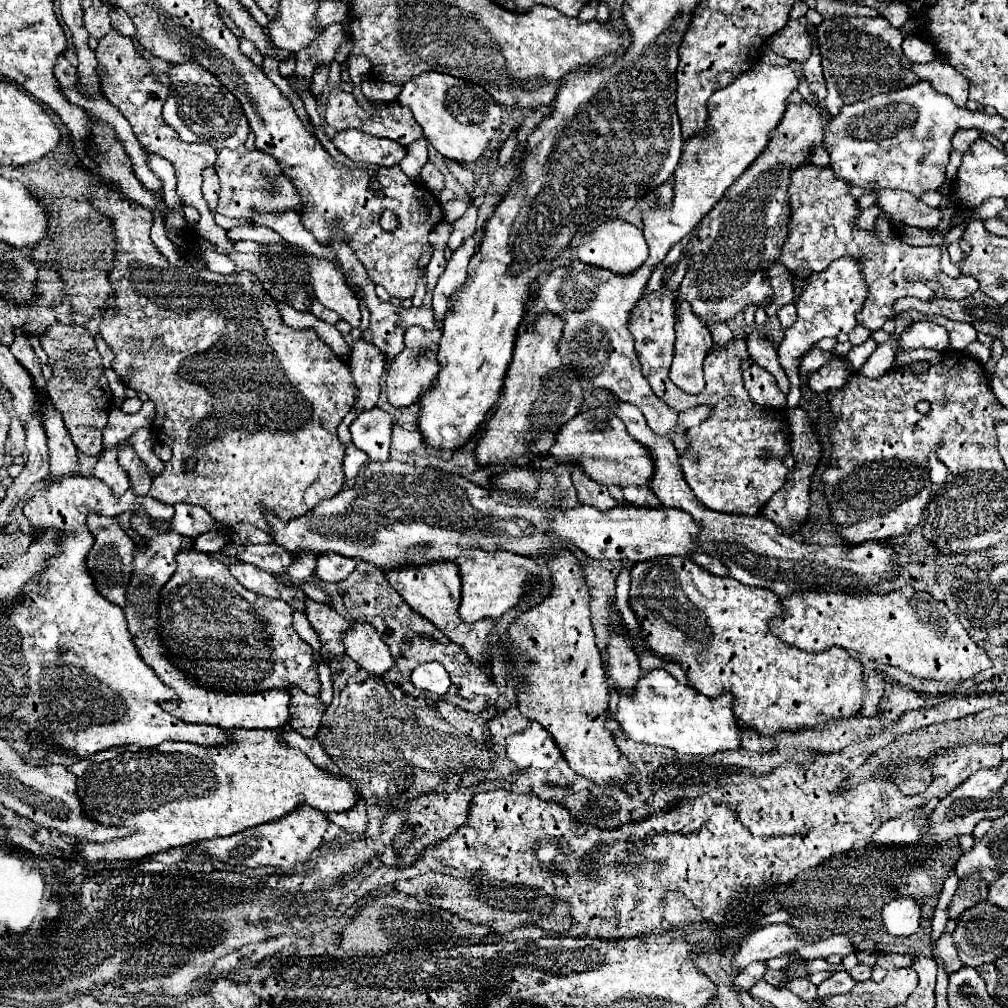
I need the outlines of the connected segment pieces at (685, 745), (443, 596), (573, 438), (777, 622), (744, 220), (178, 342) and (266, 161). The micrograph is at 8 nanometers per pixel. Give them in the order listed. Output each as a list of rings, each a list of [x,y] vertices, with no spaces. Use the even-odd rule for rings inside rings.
[[[646,670],[632,694],[618,690],[618,710],[614,720],[630,740],[666,746],[682,754],[710,756],[714,752],[736,750],[740,746],[738,722],[730,704],[730,692],[724,692],[718,698],[708,698],[698,690],[678,682],[666,670]]]
[[[454,562],[420,564],[418,568],[414,568],[414,564],[410,564],[410,568],[396,568],[396,572],[384,572],[384,576],[390,582],[390,586],[406,600],[406,604],[410,604],[418,614],[422,614],[430,622],[434,622],[434,626],[438,630],[442,630],[452,642],[460,644],[466,650],[466,654],[476,654],[480,666],[486,662],[486,658],[488,658],[488,638],[498,636],[496,630],[494,630],[496,620],[482,620],[482,622],[466,624],[458,616],[460,574],[458,574],[458,566]]]
[[[606,408],[582,410],[570,422],[566,422],[556,432],[554,444],[546,456],[560,462],[560,464],[580,466],[582,472],[590,480],[604,484],[604,486],[648,484],[648,480],[652,476],[652,456],[648,454],[648,450],[642,444],[638,444],[636,440],[632,440],[626,432],[624,422]]]
[[[912,586],[886,594],[846,596],[846,592],[798,592],[786,596],[784,614],[772,620],[770,632],[806,652],[840,646],[870,660],[892,664],[920,678],[964,680],[992,666],[948,606]]]
[[[800,102],[800,104],[788,104],[786,106],[786,112],[784,112],[784,118],[780,120],[780,124],[778,124],[778,128],[770,134],[770,144],[766,146],[766,150],[762,152],[762,156],[758,156],[758,160],[754,160],[754,164],[726,190],[726,196],[722,196],[722,200],[704,216],[704,220],[702,220],[702,224],[700,224],[700,232],[698,232],[698,236],[688,244],[688,252],[692,254],[692,260],[690,260],[690,266],[688,266],[688,274],[684,276],[684,280],[682,280],[682,284],[680,284],[680,288],[678,288],[678,300],[676,300],[676,310],[678,310],[678,302],[682,302],[682,300],[688,300],[690,304],[692,304],[692,310],[694,310],[694,314],[696,316],[700,316],[706,324],[712,324],[712,322],[716,322],[716,320],[722,320],[722,322],[726,322],[726,320],[730,320],[730,318],[734,318],[736,316],[736,312],[740,312],[740,310],[744,310],[748,304],[756,304],[756,306],[762,306],[764,302],[768,302],[768,298],[772,296],[772,290],[770,290],[770,284],[768,284],[768,276],[766,276],[766,272],[768,272],[768,268],[772,266],[772,262],[778,258],[778,252],[780,252],[780,248],[782,248],[782,242],[784,242],[784,238],[786,238],[786,224],[788,224],[788,216],[790,216],[790,206],[786,204],[788,202],[788,186],[790,186],[790,170],[792,168],[796,168],[798,164],[804,164],[804,162],[808,162],[808,152],[810,152],[810,148],[812,146],[818,146],[818,144],[822,144],[822,138],[824,138],[824,134],[822,134],[822,112],[820,112],[820,108],[816,106],[816,104],[810,104],[810,102]]]
[[[88,166],[86,170],[90,172],[90,182],[88,182],[90,198],[88,200],[98,212],[108,216],[108,220],[112,222],[112,228],[114,228],[114,242],[116,242],[114,268],[110,270],[110,276],[108,276],[108,280],[112,282],[114,294],[110,294],[110,298],[106,300],[106,308],[102,310],[100,334],[102,334],[104,342],[108,344],[108,348],[114,352],[112,368],[122,378],[124,386],[132,388],[136,392],[146,392],[150,396],[150,400],[156,404],[156,418],[152,424],[152,432],[156,434],[156,438],[160,442],[164,442],[166,446],[172,448],[172,458],[164,464],[164,470],[158,476],[154,476],[148,496],[156,498],[162,504],[176,504],[176,502],[186,500],[186,502],[192,502],[192,504],[198,504],[198,506],[210,510],[210,516],[216,522],[220,522],[222,526],[230,528],[232,524],[246,522],[246,524],[252,524],[264,532],[268,532],[266,512],[272,512],[280,520],[294,520],[294,518],[310,512],[322,500],[336,496],[342,490],[342,480],[344,480],[344,472],[342,472],[344,446],[340,444],[340,440],[336,436],[336,428],[342,422],[342,418],[350,412],[350,406],[356,400],[356,386],[350,376],[348,364],[342,364],[342,360],[332,352],[332,348],[320,340],[316,330],[312,330],[312,328],[294,330],[294,328],[286,326],[282,322],[282,314],[276,306],[278,300],[272,298],[264,290],[264,286],[262,286],[262,282],[258,282],[256,274],[250,272],[250,278],[236,278],[236,274],[224,276],[224,274],[216,274],[210,270],[196,270],[190,264],[186,268],[172,266],[162,256],[162,252],[158,252],[158,248],[154,246],[154,242],[150,238],[150,228],[154,222],[152,212],[148,208],[140,206],[138,202],[128,200],[126,194],[116,184],[112,184],[110,180],[96,174],[96,170],[92,166]],[[188,458],[196,458],[194,470],[190,470],[190,472],[184,470],[184,460],[188,460]]]
[[[238,146],[236,150],[220,150],[216,158],[216,172],[220,176],[220,198],[216,212],[228,218],[236,218],[246,222],[248,226],[254,224],[254,216],[258,214],[278,214],[282,212],[298,212],[302,214],[302,202],[298,190],[288,176],[280,172],[278,162],[274,156],[258,150],[256,146],[248,150],[246,146]]]

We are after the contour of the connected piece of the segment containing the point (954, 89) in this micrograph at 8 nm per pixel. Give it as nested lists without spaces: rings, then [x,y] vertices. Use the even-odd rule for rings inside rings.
[[[936,58],[928,64],[914,64],[914,70],[922,80],[930,82],[938,94],[946,94],[958,108],[966,108],[968,80],[964,80],[962,74],[956,72],[948,62]]]

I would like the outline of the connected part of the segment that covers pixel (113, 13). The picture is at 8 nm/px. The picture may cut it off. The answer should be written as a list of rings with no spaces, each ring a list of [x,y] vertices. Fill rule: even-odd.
[[[110,8],[110,20],[112,20],[112,28],[116,28],[116,32],[122,32],[122,36],[134,36],[134,24],[128,18],[128,14],[122,8]]]

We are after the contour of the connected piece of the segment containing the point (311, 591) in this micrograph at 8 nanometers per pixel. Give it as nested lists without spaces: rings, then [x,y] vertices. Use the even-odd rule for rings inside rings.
[[[304,584],[304,586],[300,586],[312,600],[316,600],[316,602],[328,602],[330,604],[330,596],[326,596],[320,588],[316,588],[316,586],[312,586],[312,584]]]

